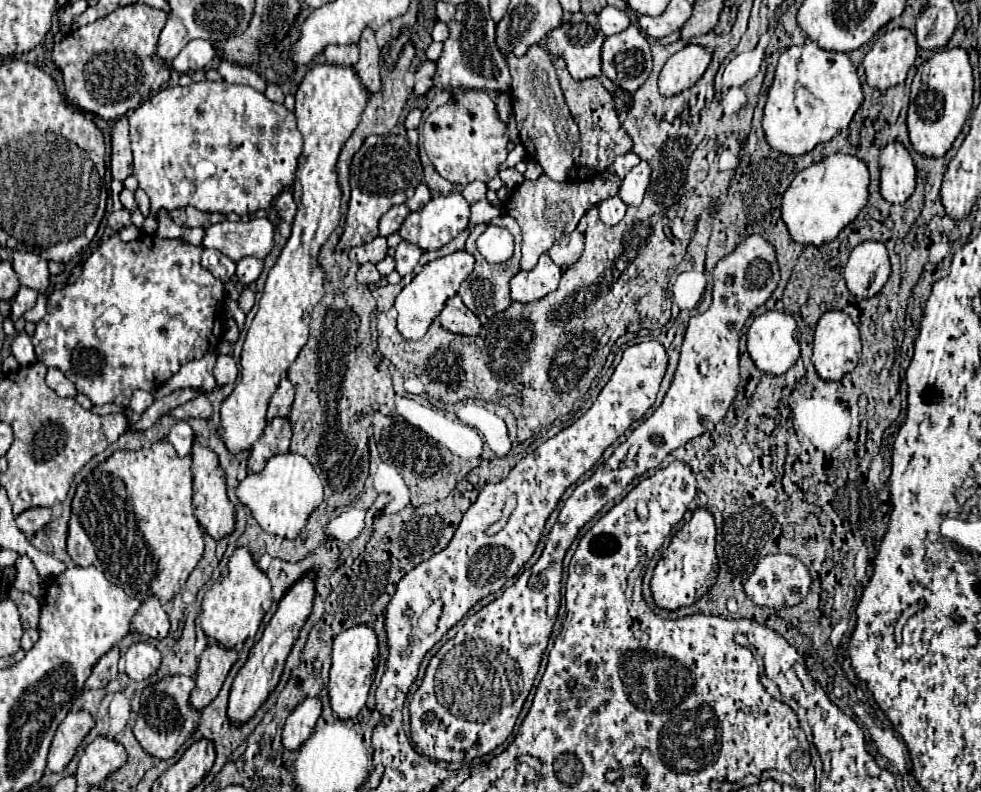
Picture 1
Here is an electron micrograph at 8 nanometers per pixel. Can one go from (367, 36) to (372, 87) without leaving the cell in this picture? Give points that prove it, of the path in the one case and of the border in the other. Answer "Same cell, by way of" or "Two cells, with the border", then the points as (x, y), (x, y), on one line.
Same cell, by way of (371, 44), (373, 86)

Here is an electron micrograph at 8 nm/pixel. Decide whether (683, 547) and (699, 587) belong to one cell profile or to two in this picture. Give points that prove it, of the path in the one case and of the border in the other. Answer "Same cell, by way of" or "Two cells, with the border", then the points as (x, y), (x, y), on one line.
Same cell, by way of (690, 554), (690, 574)

